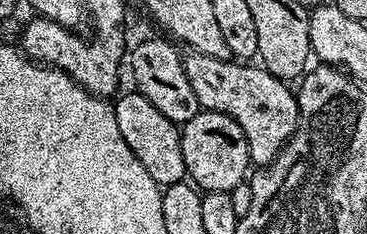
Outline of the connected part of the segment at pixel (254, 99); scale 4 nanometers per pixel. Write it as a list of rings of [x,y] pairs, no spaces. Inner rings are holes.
[[[192,49],[182,54],[181,60],[198,104],[226,112],[239,121],[247,137],[250,160],[257,165],[272,163],[297,129],[297,97],[290,84],[266,71],[264,66],[252,67],[254,64],[249,61],[220,59]]]

